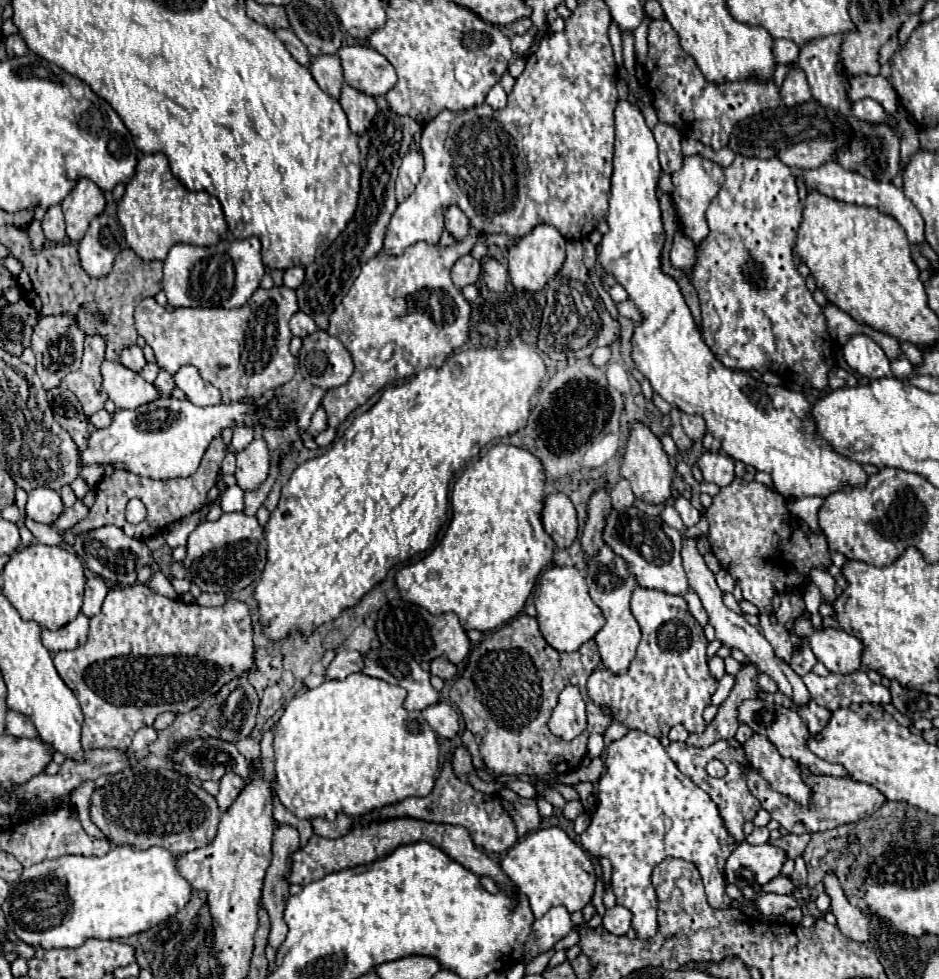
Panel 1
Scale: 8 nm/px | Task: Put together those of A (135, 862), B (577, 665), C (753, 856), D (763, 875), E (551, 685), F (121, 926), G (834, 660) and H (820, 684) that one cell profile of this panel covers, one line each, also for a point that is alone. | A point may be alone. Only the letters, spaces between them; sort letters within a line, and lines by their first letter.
A F
B E
C D
G
H

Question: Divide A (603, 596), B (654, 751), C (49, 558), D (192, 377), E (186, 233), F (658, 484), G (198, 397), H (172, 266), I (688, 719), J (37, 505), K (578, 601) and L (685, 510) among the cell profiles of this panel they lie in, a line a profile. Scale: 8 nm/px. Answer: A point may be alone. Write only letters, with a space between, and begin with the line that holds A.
A
B
C
D G
E
F
H
I
J
K
L

